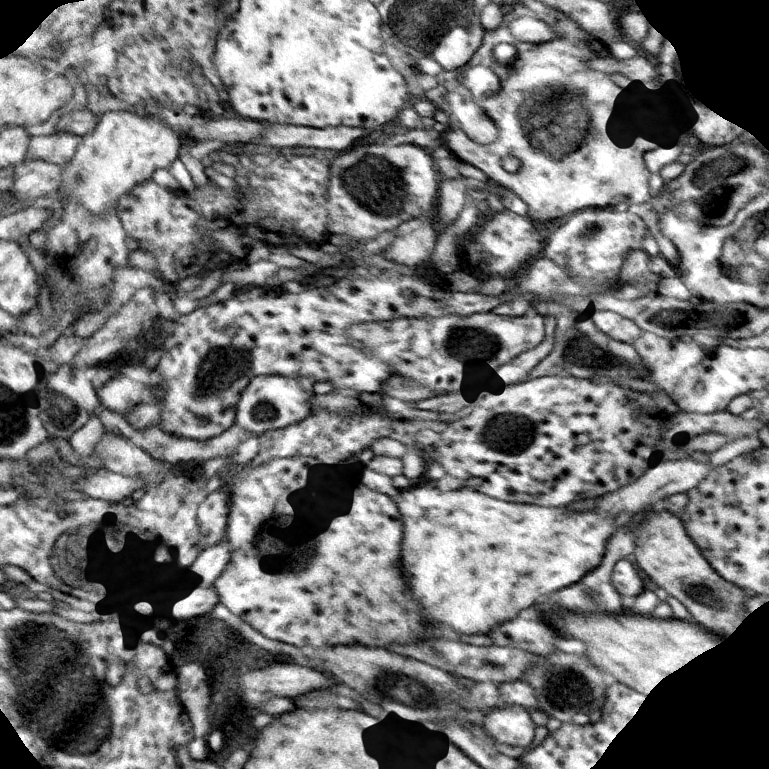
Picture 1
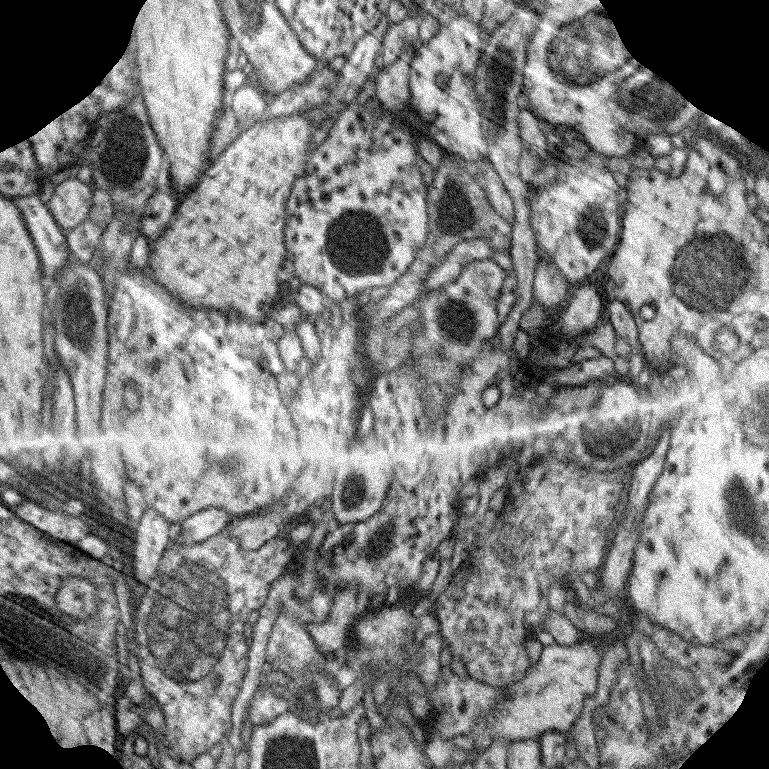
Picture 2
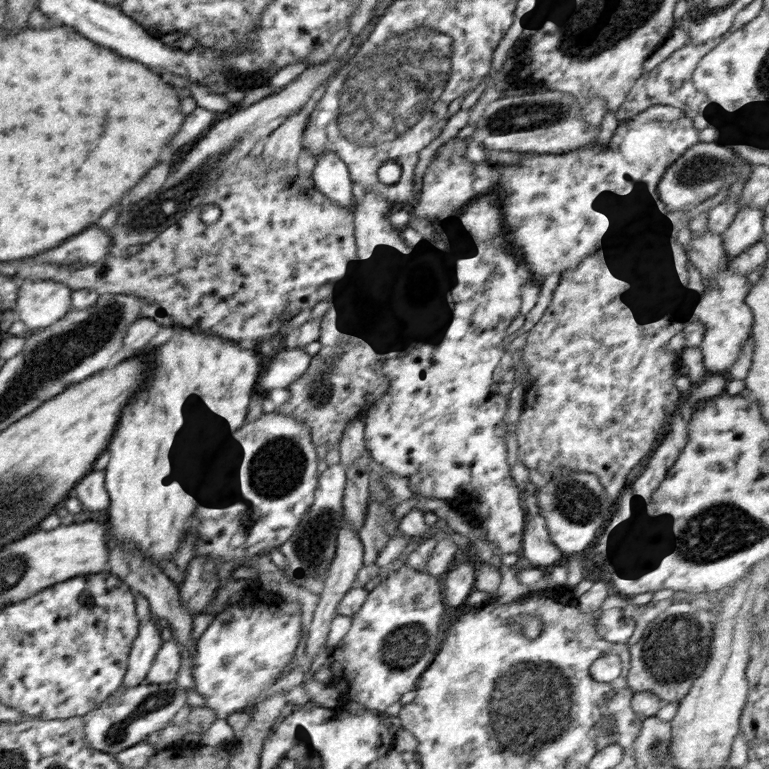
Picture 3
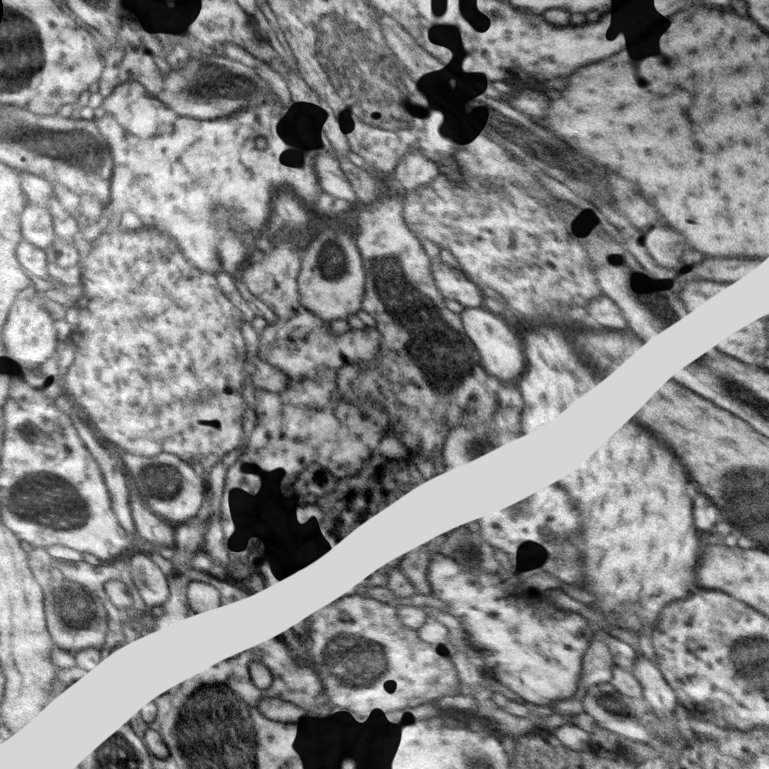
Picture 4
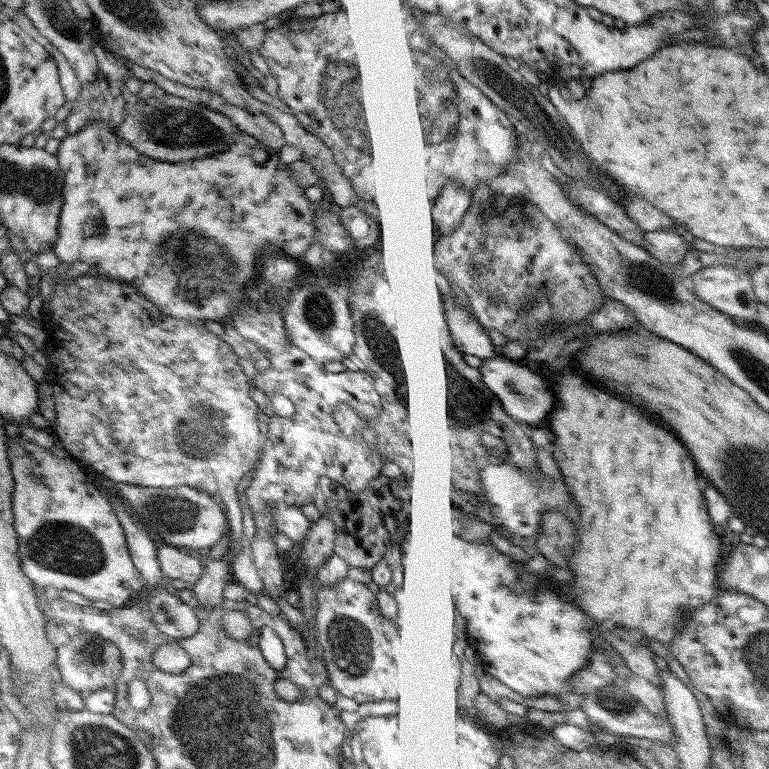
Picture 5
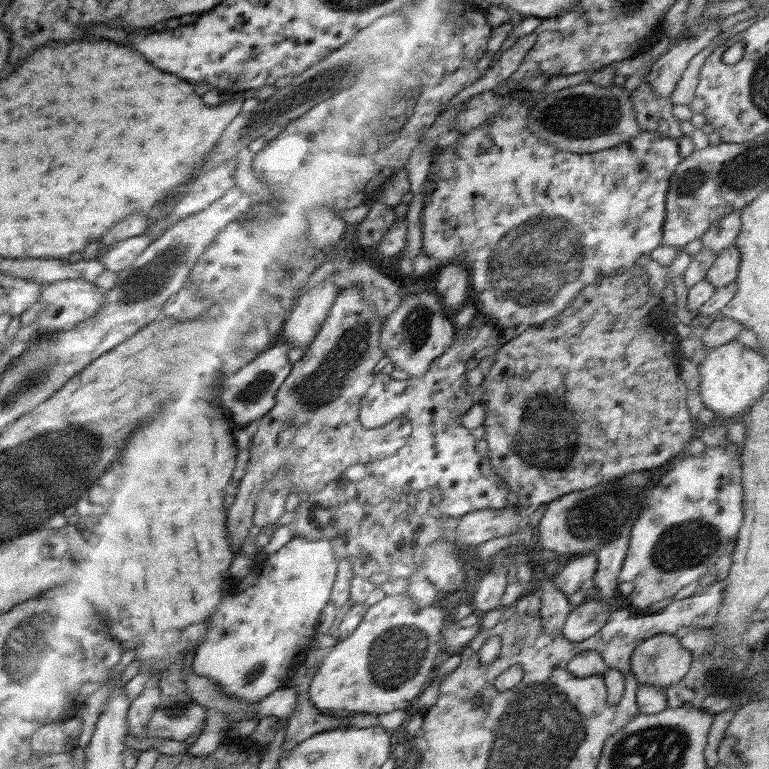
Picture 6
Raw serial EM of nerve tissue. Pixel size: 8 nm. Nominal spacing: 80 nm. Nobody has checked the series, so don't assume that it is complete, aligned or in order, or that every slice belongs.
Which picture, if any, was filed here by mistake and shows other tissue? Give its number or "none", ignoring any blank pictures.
none

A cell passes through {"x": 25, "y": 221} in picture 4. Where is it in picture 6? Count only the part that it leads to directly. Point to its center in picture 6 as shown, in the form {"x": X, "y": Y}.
{"x": 722, "y": 271}

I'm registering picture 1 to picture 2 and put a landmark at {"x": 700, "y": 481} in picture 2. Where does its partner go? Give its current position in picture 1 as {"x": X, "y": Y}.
{"x": 337, "y": 84}

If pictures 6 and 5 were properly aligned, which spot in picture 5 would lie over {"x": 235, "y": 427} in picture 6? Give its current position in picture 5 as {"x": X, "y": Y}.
{"x": 553, "y": 433}

